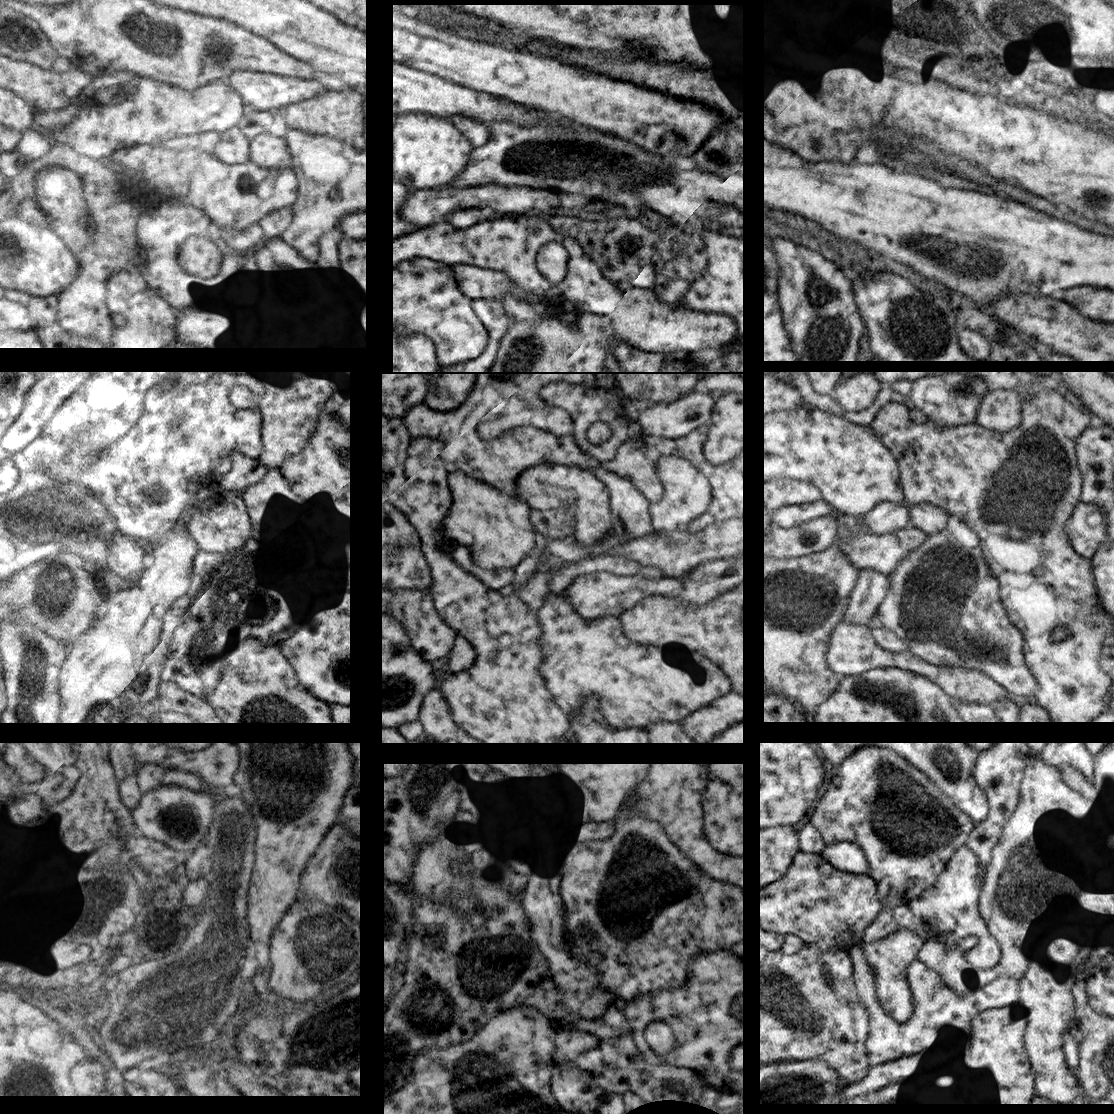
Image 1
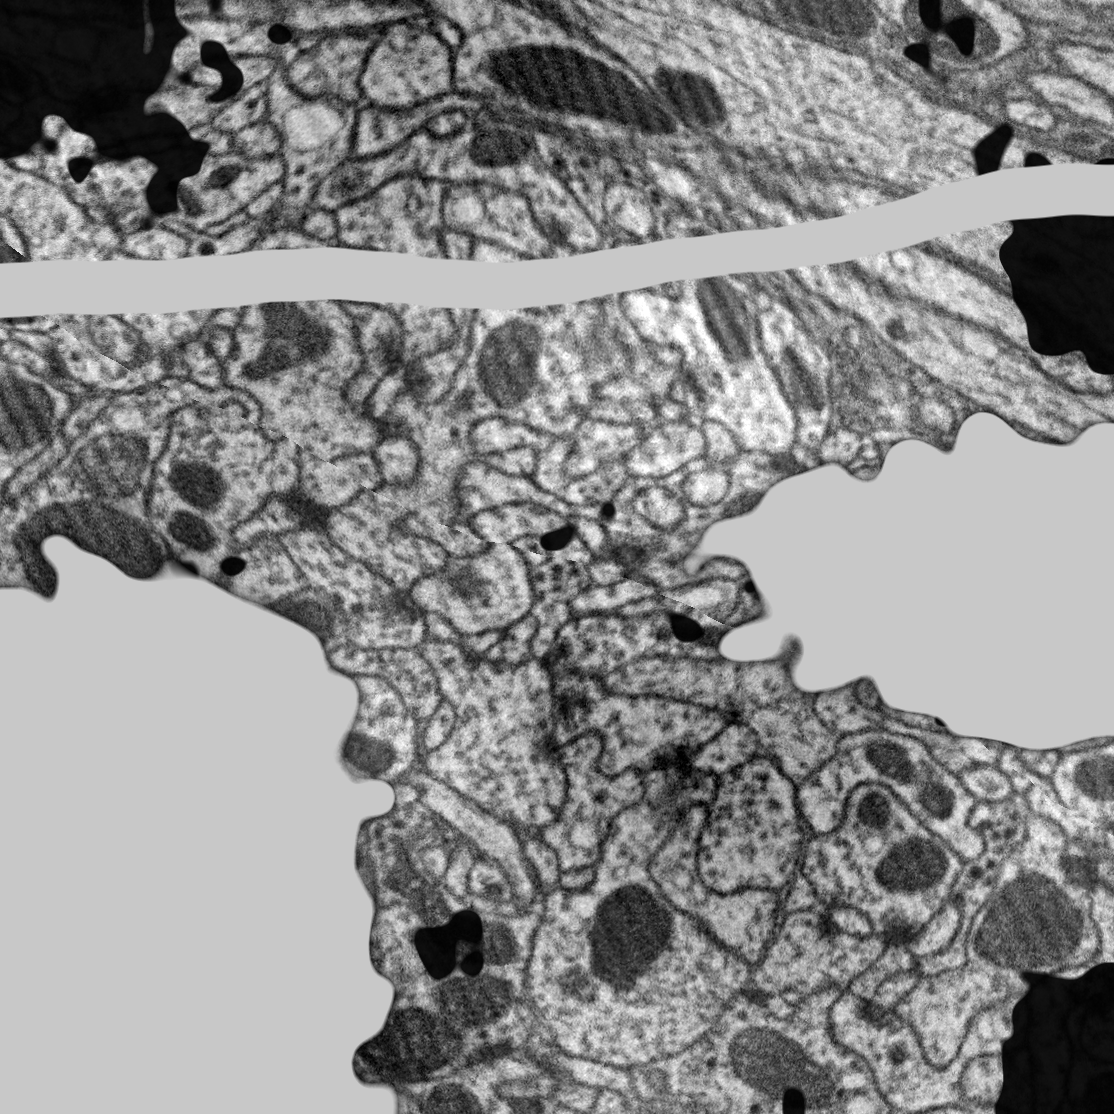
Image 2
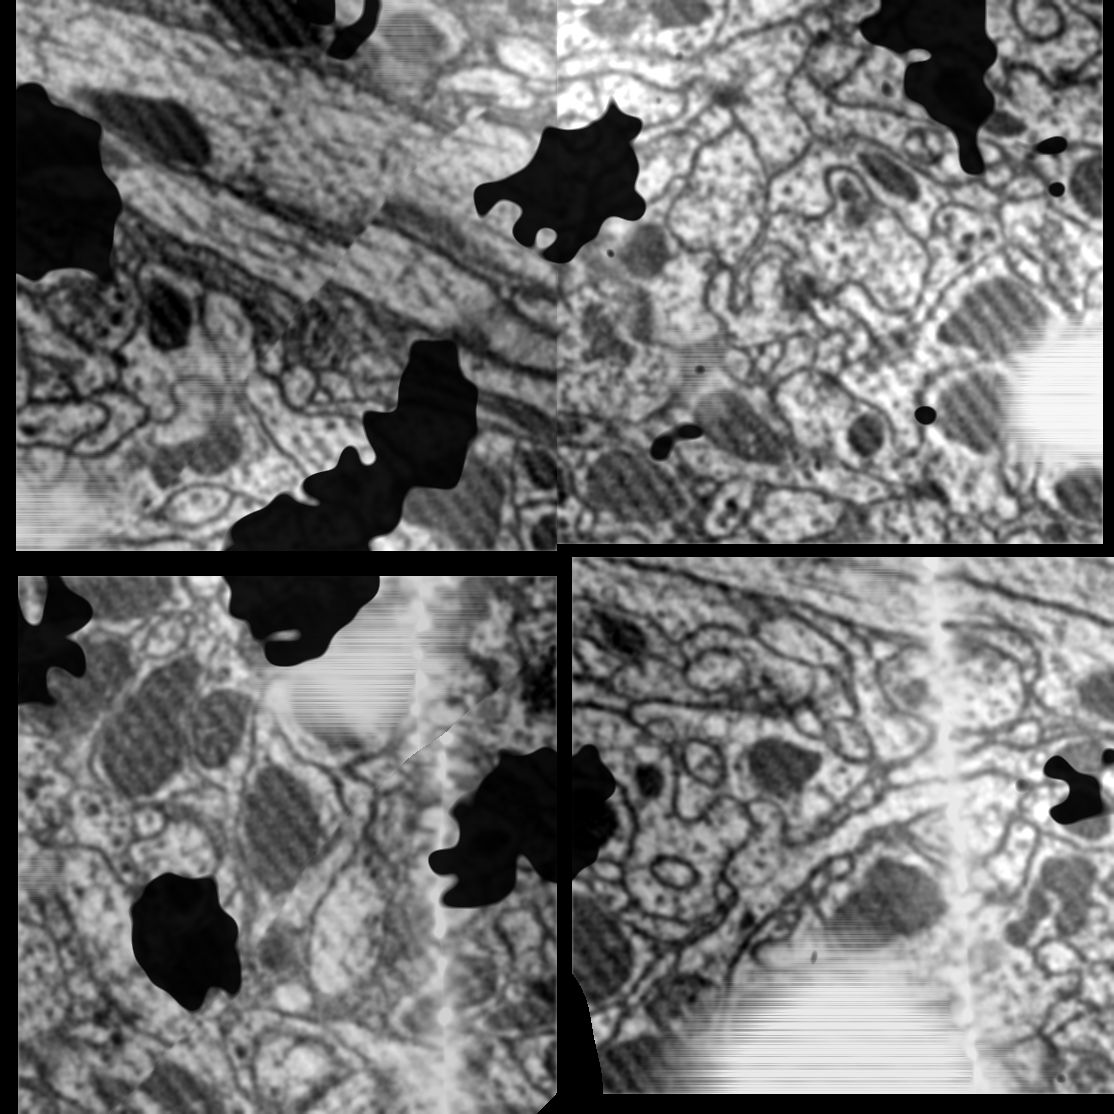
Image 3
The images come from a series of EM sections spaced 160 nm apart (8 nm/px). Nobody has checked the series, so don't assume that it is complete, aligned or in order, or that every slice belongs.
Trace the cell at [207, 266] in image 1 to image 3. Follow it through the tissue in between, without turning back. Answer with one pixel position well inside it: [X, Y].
[601, 743]

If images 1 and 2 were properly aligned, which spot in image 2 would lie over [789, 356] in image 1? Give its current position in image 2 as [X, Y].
[770, 407]

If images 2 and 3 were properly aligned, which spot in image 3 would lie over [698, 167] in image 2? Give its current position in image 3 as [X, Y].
[162, 200]

